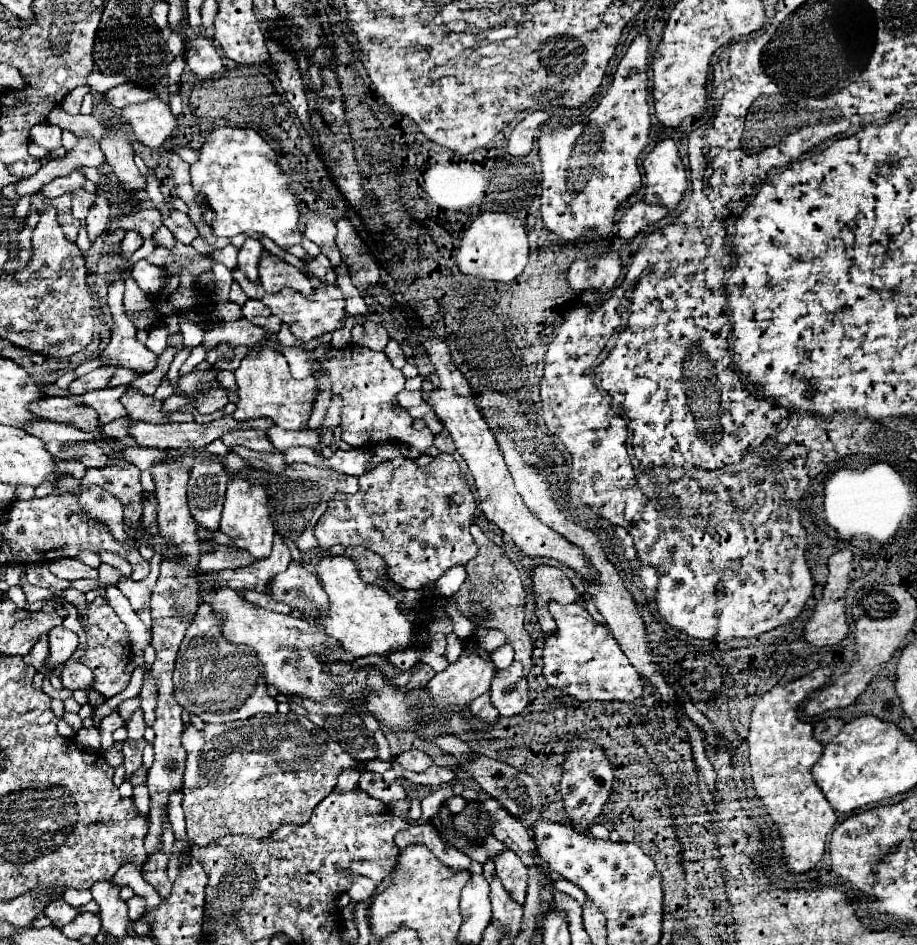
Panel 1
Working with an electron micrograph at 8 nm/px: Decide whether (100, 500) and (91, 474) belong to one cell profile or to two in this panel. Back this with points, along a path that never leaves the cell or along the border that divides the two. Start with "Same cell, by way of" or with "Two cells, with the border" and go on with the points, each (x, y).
Two cells, with the border (86, 488), (93, 486), (101, 487), (110, 492), (116, 499), (119, 499), (124, 506), (125, 522), (129, 524), (132, 530)

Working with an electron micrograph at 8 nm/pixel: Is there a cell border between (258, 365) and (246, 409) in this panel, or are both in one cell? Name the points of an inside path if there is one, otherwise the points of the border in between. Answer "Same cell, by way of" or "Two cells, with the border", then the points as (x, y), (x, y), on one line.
Same cell, by way of (262, 387)

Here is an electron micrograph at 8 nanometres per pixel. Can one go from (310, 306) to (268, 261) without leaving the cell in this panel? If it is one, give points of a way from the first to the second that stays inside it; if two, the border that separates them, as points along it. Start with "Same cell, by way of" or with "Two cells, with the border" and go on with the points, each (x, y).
Two cells, with the border (258, 285), (263, 286), (265, 292), (270, 293), (275, 293), (285, 288), (294, 288), (306, 297), (313, 295), (316, 285)

